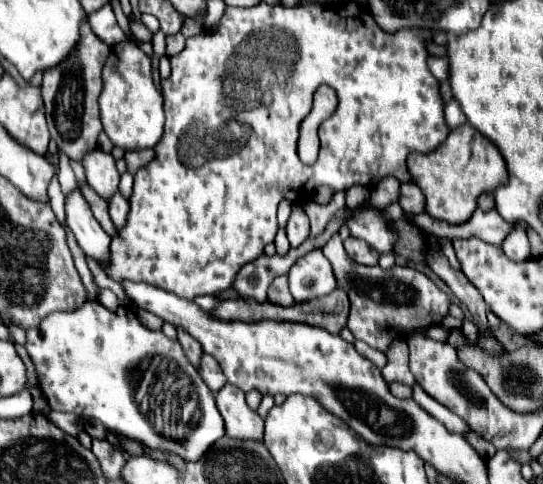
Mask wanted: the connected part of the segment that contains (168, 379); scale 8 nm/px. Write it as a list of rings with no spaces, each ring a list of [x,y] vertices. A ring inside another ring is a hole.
[[[88,301],[78,311],[56,311],[46,315],[36,327],[26,331],[24,347],[38,369],[40,389],[54,411],[74,413],[82,419],[94,417],[110,431],[142,441],[148,447],[174,451],[186,463],[200,459],[210,445],[224,437],[224,421],[216,409],[212,391],[188,363],[180,343],[176,339],[168,339],[162,331],[146,329],[138,321],[136,313],[124,305],[116,311],[108,311],[98,301]],[[180,433],[186,433],[186,437],[176,439]]]

